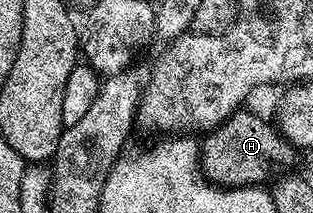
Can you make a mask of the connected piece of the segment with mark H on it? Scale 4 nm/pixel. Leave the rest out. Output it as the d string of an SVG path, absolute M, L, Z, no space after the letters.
M239 109L213 131L207 132L205 140L201 140L201 164L207 174L214 173L213 180L219 185L261 186L265 177L272 176L281 165L290 165L294 161L296 149L279 132L278 125L273 120L265 121L258 113L249 113L248 109Z

